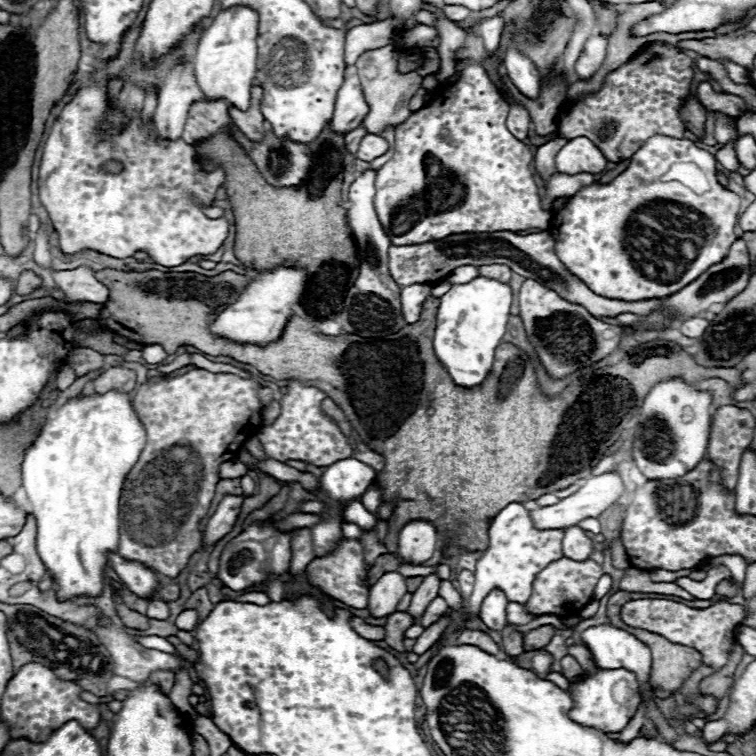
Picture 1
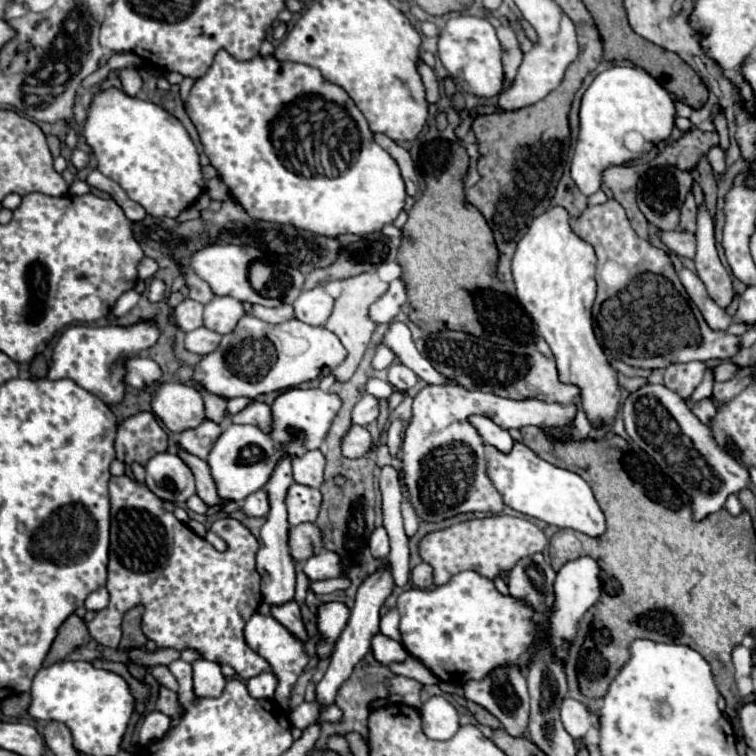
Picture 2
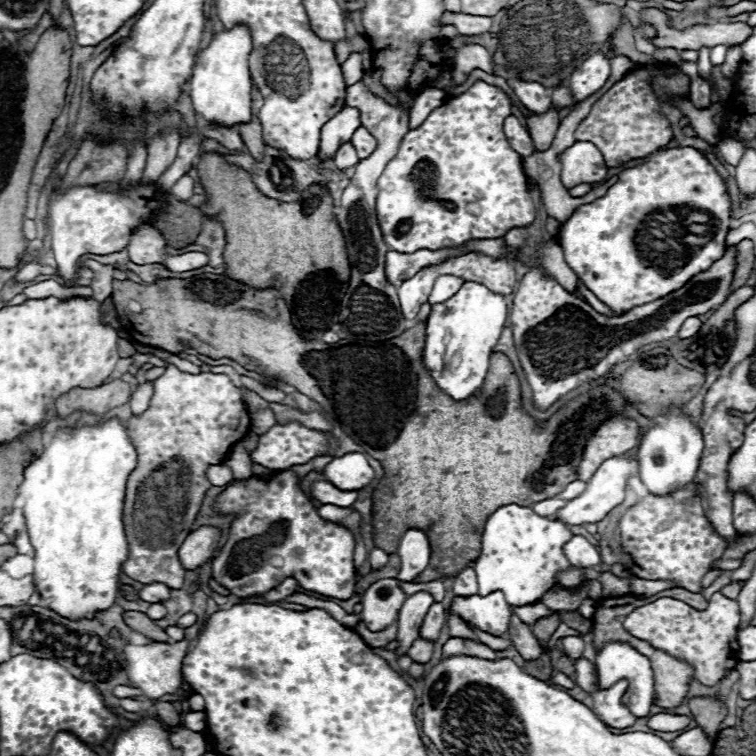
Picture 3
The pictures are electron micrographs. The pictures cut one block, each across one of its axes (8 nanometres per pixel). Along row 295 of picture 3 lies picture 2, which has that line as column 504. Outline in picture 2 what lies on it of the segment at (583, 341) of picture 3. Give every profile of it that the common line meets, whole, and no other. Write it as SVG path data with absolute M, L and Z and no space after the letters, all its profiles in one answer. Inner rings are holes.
M498 514L460 522L452 528L428 534L420 542L420 556L434 568L434 584L442 586L462 570L476 570L482 576L494 580L496 576L506 574L506 570L510 570L520 558L542 552L546 546L548 538L536 524L522 518ZM506 666L506 668L496 668L494 672L490 672L484 680L480 682L466 682L464 684L464 694L468 700L480 704L482 708L486 708L492 716L496 716L502 722L502 728L512 734L512 736L526 736L528 730L528 716L530 716L530 702L528 702L528 686L524 682L524 674L514 668L514 666Z

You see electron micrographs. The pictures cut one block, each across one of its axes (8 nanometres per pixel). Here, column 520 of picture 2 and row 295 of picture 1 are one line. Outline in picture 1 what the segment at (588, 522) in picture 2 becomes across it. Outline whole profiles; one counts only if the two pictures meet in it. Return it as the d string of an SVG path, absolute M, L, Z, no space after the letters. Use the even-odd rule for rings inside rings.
M478 276L466 284L452 286L442 298L436 316L434 352L448 368L458 386L478 386L494 364L494 352L506 334L512 306L512 288L508 282Z

